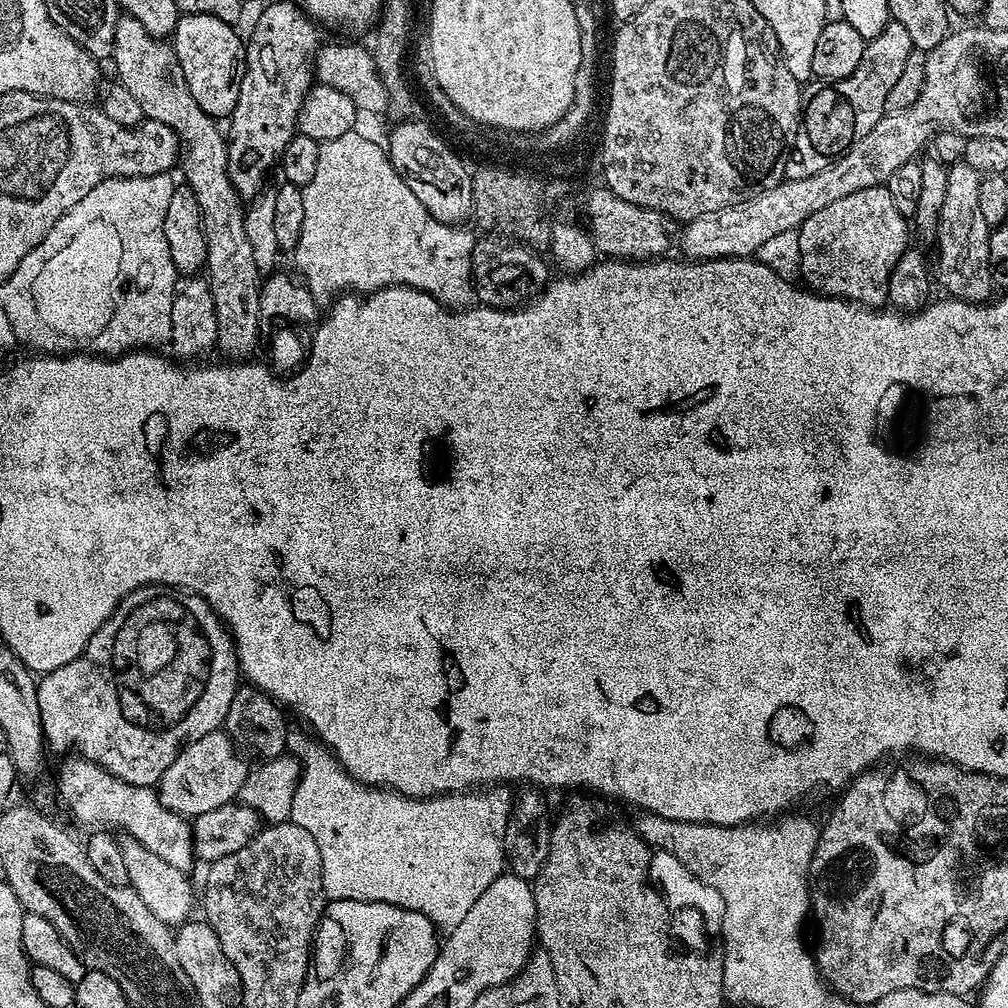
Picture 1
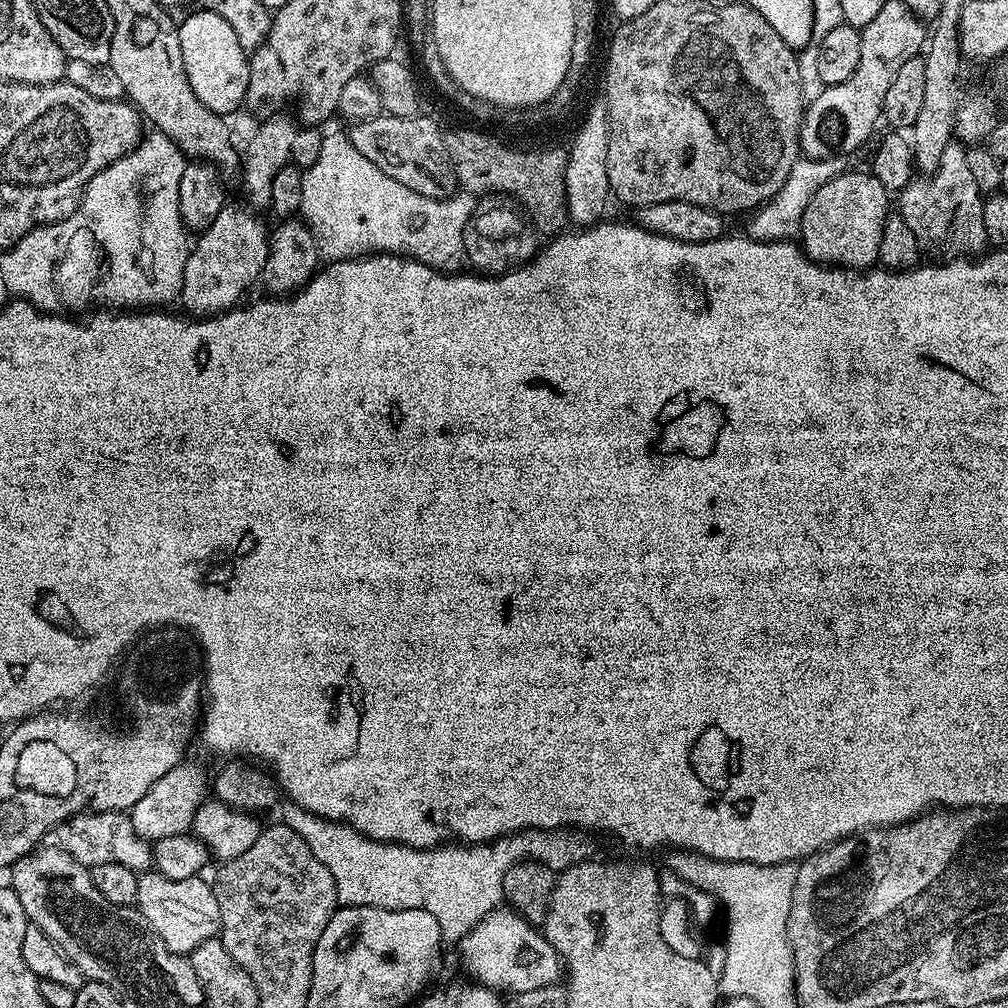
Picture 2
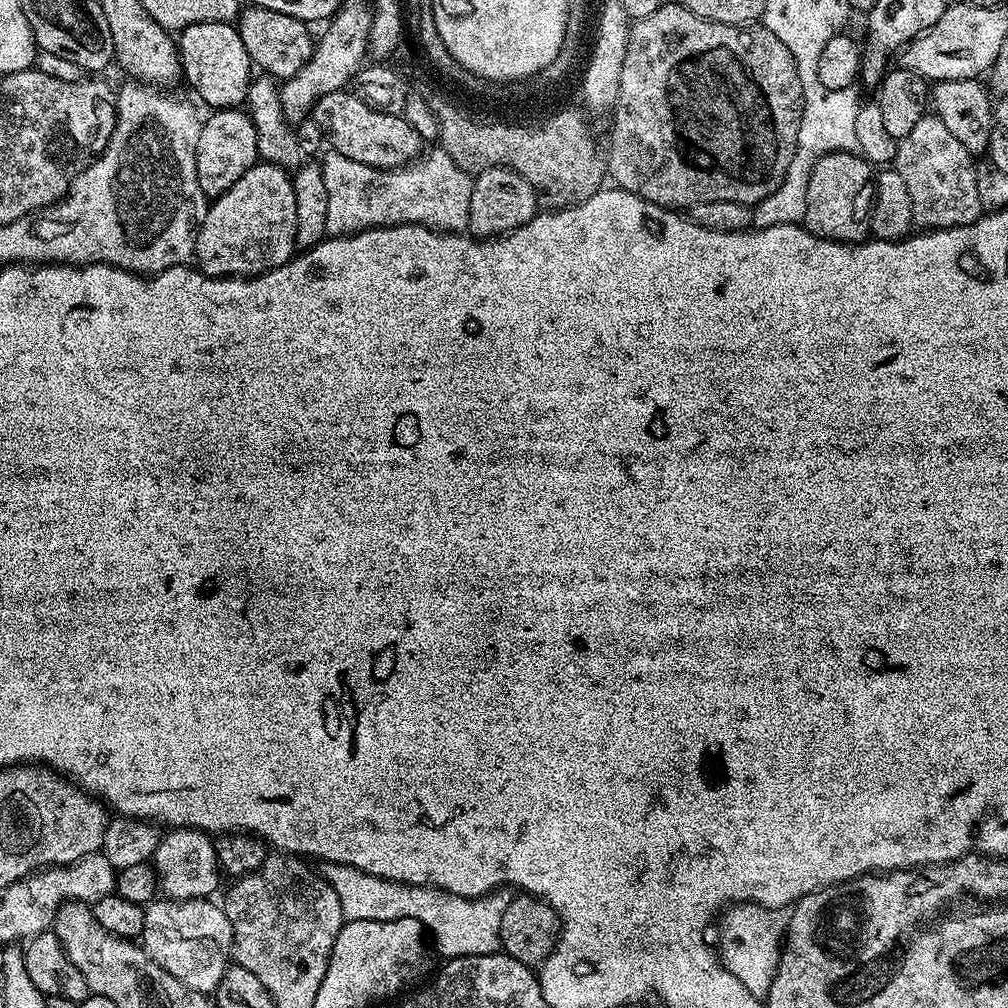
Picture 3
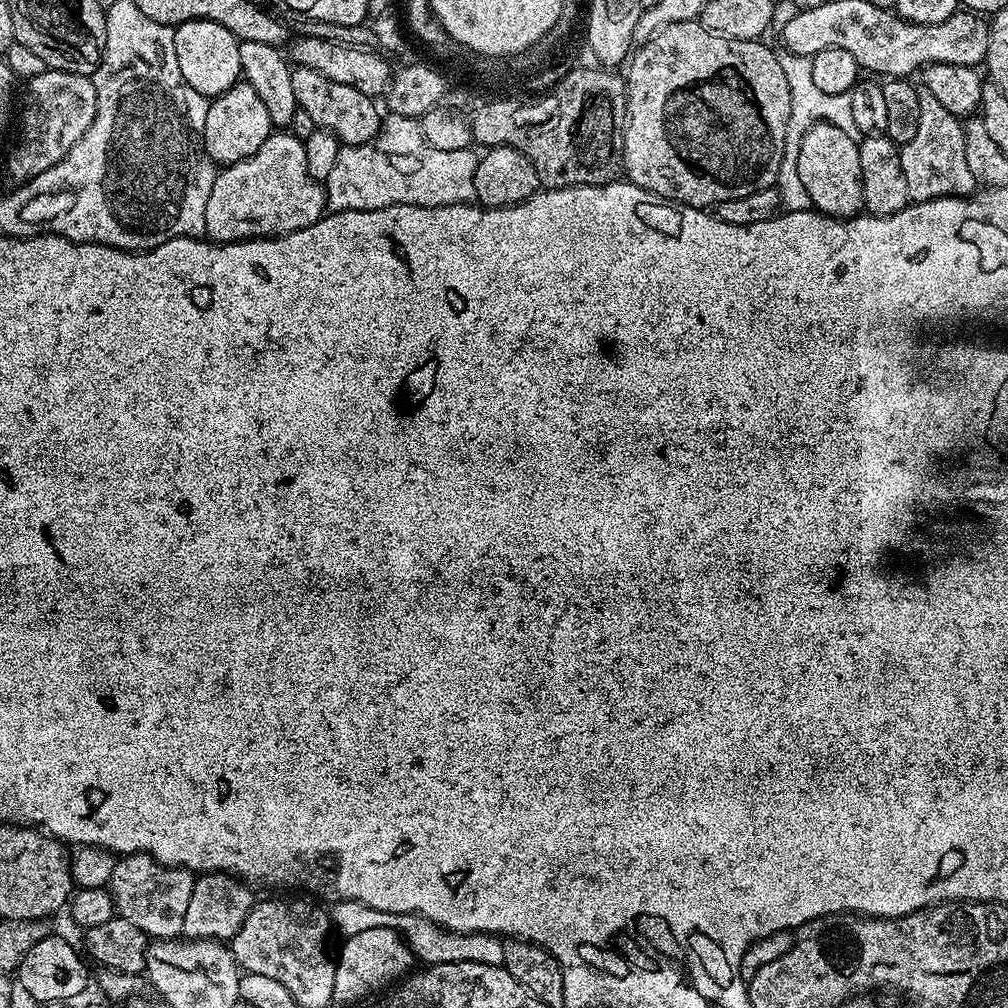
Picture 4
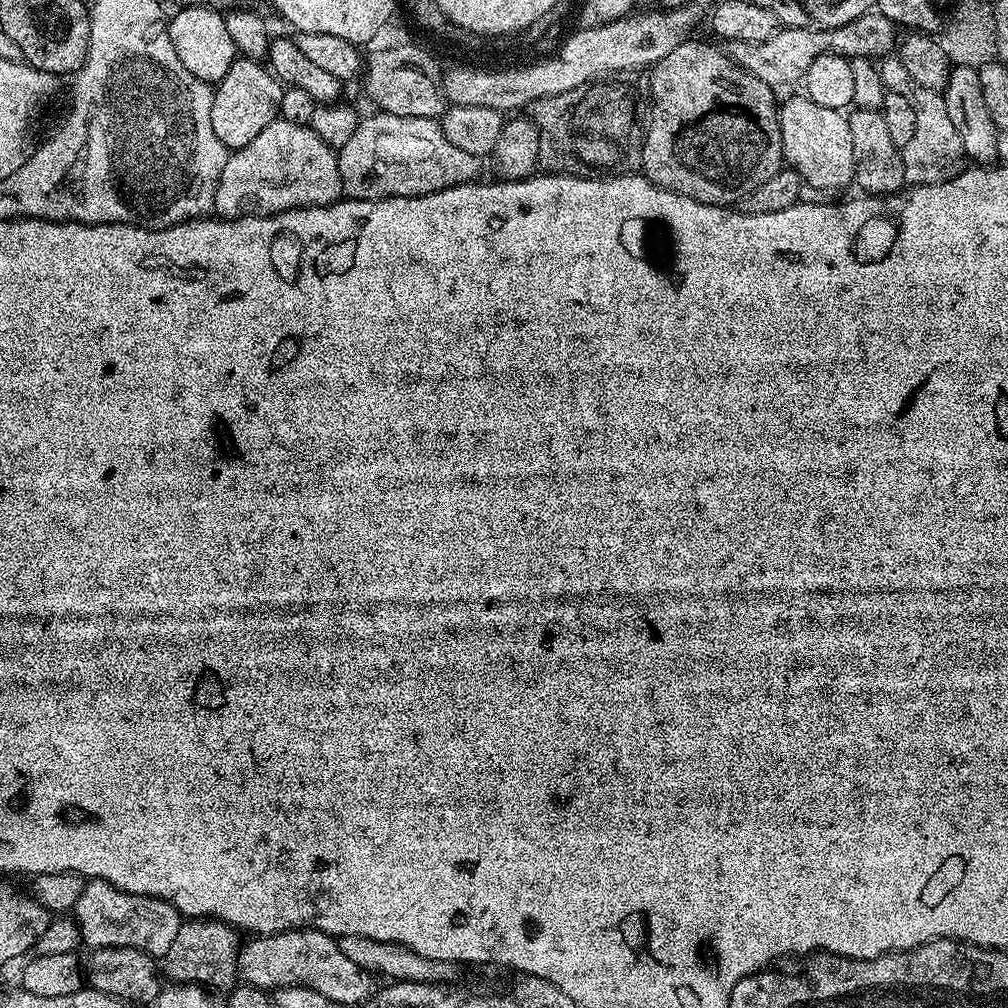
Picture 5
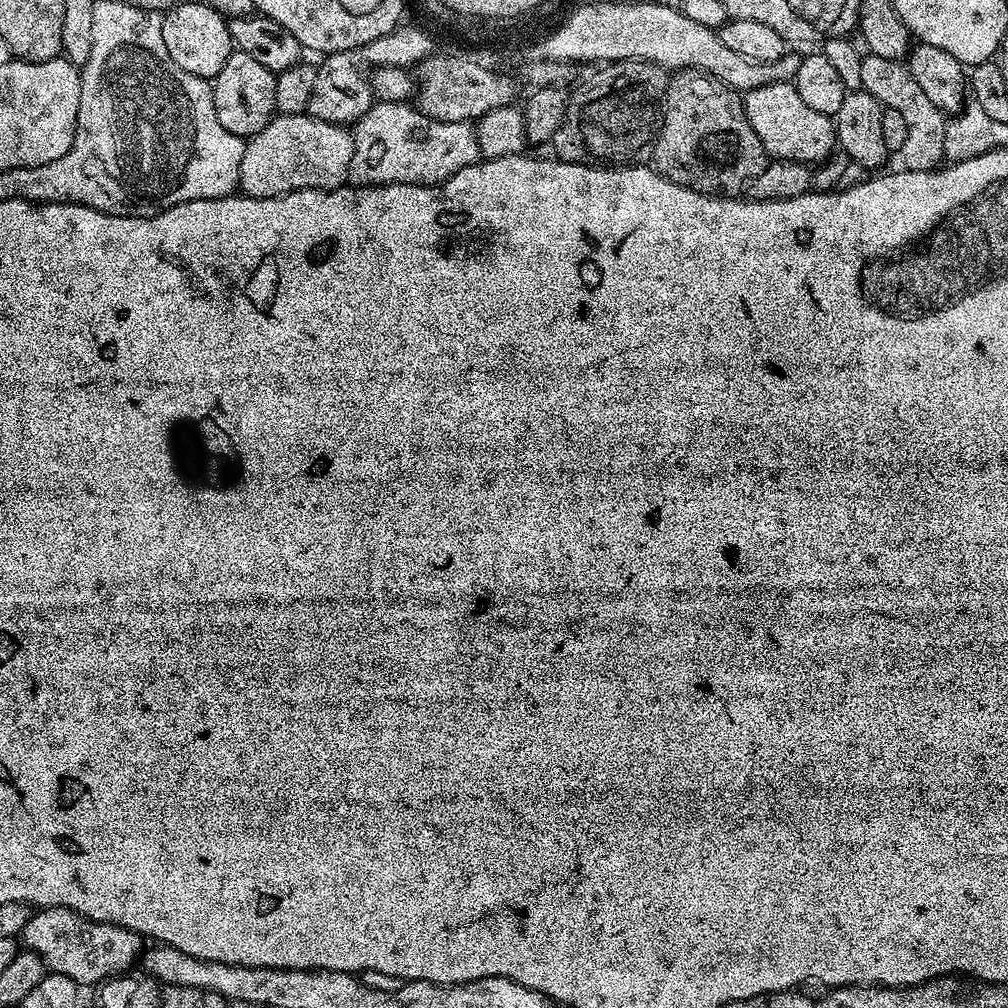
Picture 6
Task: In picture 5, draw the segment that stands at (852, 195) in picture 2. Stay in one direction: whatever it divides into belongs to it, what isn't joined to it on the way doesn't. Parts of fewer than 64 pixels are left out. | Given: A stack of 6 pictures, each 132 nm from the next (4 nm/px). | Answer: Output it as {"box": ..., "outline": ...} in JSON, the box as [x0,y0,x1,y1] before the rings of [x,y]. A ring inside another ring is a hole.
{"box":[779,94,856,193],"outline":[[[803,94],[792,96],[779,105],[782,150],[787,167],[800,175],[801,181],[815,188],[835,193],[835,188],[851,185],[856,178],[854,145],[850,139],[850,122],[839,108],[818,106]]]}

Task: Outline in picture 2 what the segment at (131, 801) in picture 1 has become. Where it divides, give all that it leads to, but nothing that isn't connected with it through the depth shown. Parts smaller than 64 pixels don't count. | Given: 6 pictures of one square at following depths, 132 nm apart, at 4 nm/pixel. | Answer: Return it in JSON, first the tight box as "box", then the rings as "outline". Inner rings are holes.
{"box":[50,812,153,874],"outline":[[[81,812],[79,816],[72,816],[56,825],[50,833],[50,840],[55,847],[66,850],[85,866],[117,860],[119,864],[138,874],[153,867],[153,845],[132,829],[131,819],[123,812]]]}

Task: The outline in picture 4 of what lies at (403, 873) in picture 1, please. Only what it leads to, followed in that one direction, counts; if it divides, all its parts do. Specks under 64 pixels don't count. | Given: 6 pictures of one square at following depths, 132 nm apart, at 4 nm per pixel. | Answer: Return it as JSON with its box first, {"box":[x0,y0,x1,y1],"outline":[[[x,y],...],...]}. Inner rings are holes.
{"box":[330,900,504,966],"outline":[[[337,900],[331,905],[330,920],[341,932],[341,937],[347,938],[354,934],[362,934],[362,930],[374,930],[375,928],[393,928],[404,938],[404,943],[412,950],[413,957],[421,960],[421,965],[453,964],[454,962],[482,962],[486,966],[501,966],[504,962],[504,940],[499,935],[487,932],[449,932],[447,928],[441,928],[433,920],[415,912],[406,914],[394,914],[374,910],[366,906],[361,900]]]}

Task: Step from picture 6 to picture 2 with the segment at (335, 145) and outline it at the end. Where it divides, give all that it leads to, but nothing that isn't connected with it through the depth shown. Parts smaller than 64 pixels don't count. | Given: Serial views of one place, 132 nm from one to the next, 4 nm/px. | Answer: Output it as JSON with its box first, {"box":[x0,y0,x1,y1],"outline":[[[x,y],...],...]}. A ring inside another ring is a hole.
{"box":[178,203,269,318],"outline":[[[229,203],[189,247],[178,297],[179,303],[184,303],[185,313],[203,318],[226,312],[252,283],[259,281],[268,257],[269,229],[248,208]]]}

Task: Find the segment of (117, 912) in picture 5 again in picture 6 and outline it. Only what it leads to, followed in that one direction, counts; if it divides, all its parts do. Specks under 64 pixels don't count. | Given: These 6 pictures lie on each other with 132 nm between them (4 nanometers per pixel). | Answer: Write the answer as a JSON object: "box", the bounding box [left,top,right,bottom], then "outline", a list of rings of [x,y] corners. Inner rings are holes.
{"box":[19,908,142,986],"outline":[[[41,908],[33,911],[32,917],[20,932],[19,939],[22,944],[24,940],[23,947],[27,951],[38,954],[38,958],[42,958],[48,972],[66,974],[66,978],[81,986],[87,984],[96,986],[113,976],[127,973],[131,969],[128,967],[131,964],[135,965],[142,955],[142,937],[139,932],[117,924],[99,924],[96,920],[87,920],[85,916],[69,908]]]}

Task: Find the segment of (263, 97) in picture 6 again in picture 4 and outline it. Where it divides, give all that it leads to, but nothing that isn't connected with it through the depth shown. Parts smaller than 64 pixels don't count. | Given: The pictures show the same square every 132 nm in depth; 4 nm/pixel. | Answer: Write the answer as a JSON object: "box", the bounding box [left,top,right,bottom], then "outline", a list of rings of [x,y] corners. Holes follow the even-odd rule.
{"box":[204,82,273,166],"outline":[[[237,82],[230,90],[226,90],[209,103],[204,127],[204,153],[217,166],[242,162],[242,158],[250,158],[250,154],[254,154],[273,131],[270,114],[267,113],[262,98],[258,98],[254,86]]]}

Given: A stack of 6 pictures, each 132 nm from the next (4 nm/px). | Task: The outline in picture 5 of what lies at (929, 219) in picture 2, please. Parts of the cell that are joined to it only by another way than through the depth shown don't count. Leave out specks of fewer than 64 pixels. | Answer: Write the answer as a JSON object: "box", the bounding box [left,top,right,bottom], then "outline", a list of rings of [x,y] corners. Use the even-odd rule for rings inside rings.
{"box":[879,54,966,185],"outline":[[[889,54],[879,61],[880,77],[887,91],[910,98],[914,106],[914,135],[902,149],[904,154],[904,179],[909,185],[937,184],[954,178],[966,167],[962,142],[950,123],[946,102],[940,92],[931,92],[910,78],[910,70],[900,61],[899,55]]]}

